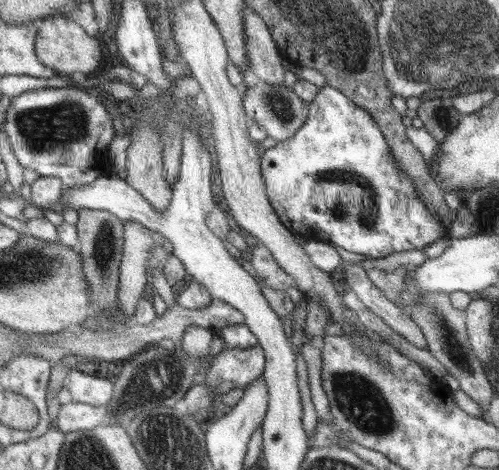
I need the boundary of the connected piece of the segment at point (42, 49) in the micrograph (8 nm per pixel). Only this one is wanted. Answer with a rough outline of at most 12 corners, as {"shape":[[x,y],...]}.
{"shape":[[67,16],[37,22],[35,52],[57,76],[99,66],[97,40]]}

